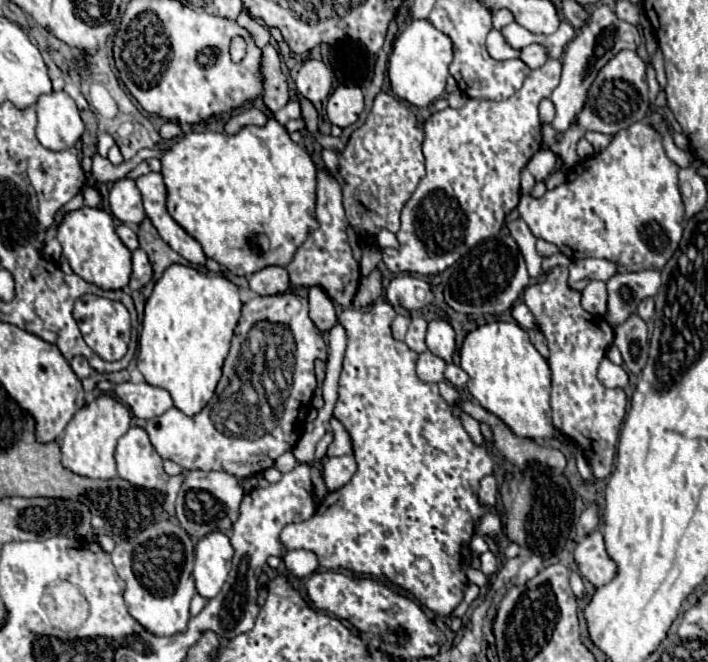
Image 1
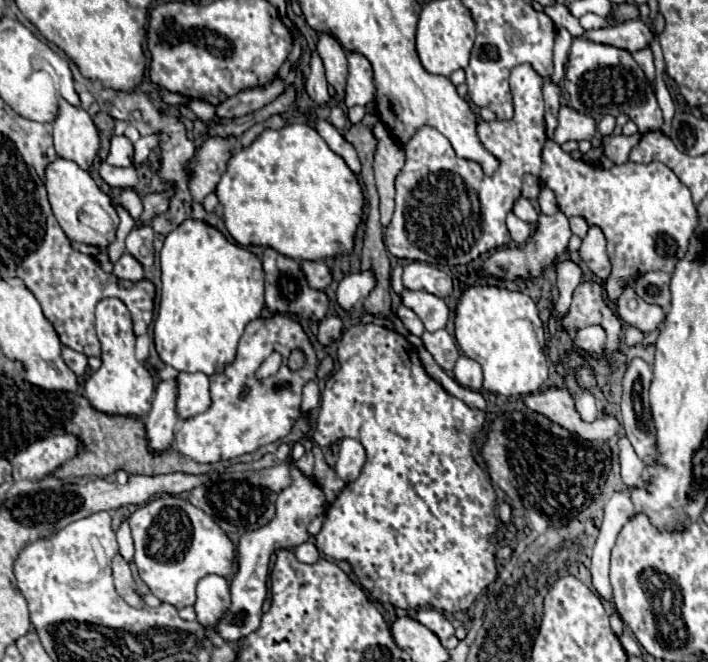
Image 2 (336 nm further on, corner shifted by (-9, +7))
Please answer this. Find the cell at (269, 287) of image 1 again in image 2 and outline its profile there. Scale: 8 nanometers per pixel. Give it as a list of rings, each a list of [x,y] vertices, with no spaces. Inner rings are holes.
[[[301,261],[301,271],[311,289],[325,289],[333,281],[331,269],[323,261]]]

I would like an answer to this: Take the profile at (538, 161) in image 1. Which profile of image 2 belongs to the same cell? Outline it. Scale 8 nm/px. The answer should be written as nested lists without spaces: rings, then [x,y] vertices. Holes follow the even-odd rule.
[[[565,105],[559,109],[559,125],[555,129],[553,141],[557,145],[563,145],[565,141],[583,141],[583,139],[591,139],[595,131],[597,131],[595,121],[591,117]]]

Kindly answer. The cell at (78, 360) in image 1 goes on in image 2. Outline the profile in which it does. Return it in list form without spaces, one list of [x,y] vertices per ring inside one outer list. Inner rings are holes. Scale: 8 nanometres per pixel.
[[[63,347],[63,359],[67,363],[67,367],[75,373],[75,375],[83,375],[87,369],[87,357],[83,353],[77,353],[69,347]]]

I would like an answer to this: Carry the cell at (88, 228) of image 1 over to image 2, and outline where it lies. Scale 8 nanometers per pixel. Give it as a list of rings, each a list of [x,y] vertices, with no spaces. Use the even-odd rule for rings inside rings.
[[[67,159],[53,161],[45,169],[45,185],[47,185],[47,195],[51,209],[65,231],[65,235],[73,241],[93,245],[101,251],[107,251],[107,247],[115,241],[117,225],[119,225],[119,215],[105,191],[99,189],[99,185],[93,181],[93,177],[83,171],[79,165]]]

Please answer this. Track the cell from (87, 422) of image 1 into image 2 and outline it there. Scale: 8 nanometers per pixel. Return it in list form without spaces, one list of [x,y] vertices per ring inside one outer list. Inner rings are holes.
[[[119,299],[99,301],[97,309],[95,309],[95,327],[97,327],[97,337],[99,337],[101,349],[103,349],[103,353],[101,353],[103,365],[99,371],[95,371],[87,379],[85,397],[89,399],[93,409],[103,411],[107,415],[143,419],[151,409],[155,385],[153,385],[153,377],[149,375],[149,371],[133,355],[135,335],[133,335],[129,309]]]

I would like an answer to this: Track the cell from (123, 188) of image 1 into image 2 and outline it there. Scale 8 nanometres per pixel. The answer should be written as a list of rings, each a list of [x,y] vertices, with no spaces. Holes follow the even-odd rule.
[[[125,135],[111,139],[111,151],[107,155],[107,163],[117,165],[117,167],[133,165],[133,145]]]

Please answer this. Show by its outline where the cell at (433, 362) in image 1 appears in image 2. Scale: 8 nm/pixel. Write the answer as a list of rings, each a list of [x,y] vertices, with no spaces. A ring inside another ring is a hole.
[[[439,329],[439,331],[435,331],[435,333],[425,331],[421,339],[423,339],[425,349],[427,349],[427,351],[433,355],[433,359],[437,361],[437,365],[441,365],[447,373],[451,373],[451,369],[455,367],[455,361],[457,361],[459,355],[461,355],[455,339],[453,339],[445,329]]]

